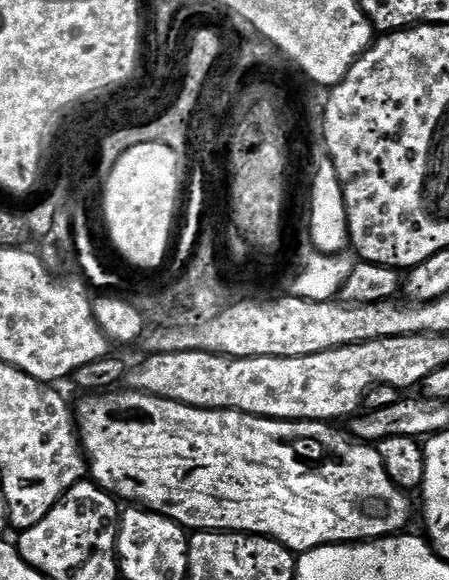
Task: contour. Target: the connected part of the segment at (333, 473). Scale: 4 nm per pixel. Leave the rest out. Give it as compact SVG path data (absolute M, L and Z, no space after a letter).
M133 387L119 388L117 391L98 391L86 395L76 405L76 432L86 459L89 476L94 484L113 495L119 502L133 503L151 513L158 513L182 526L187 531L229 531L231 533L255 533L257 537L270 537L279 541L295 555L301 555L321 545L340 545L375 541L380 537L393 537L407 528L410 521L410 497L405 489L392 483L373 444L359 441L349 432L341 433L333 429L333 424L325 421L278 421L274 417L257 417L251 413L241 413L235 409L201 409L185 405L179 401L169 401L163 397L153 397L150 393L139 393Z

